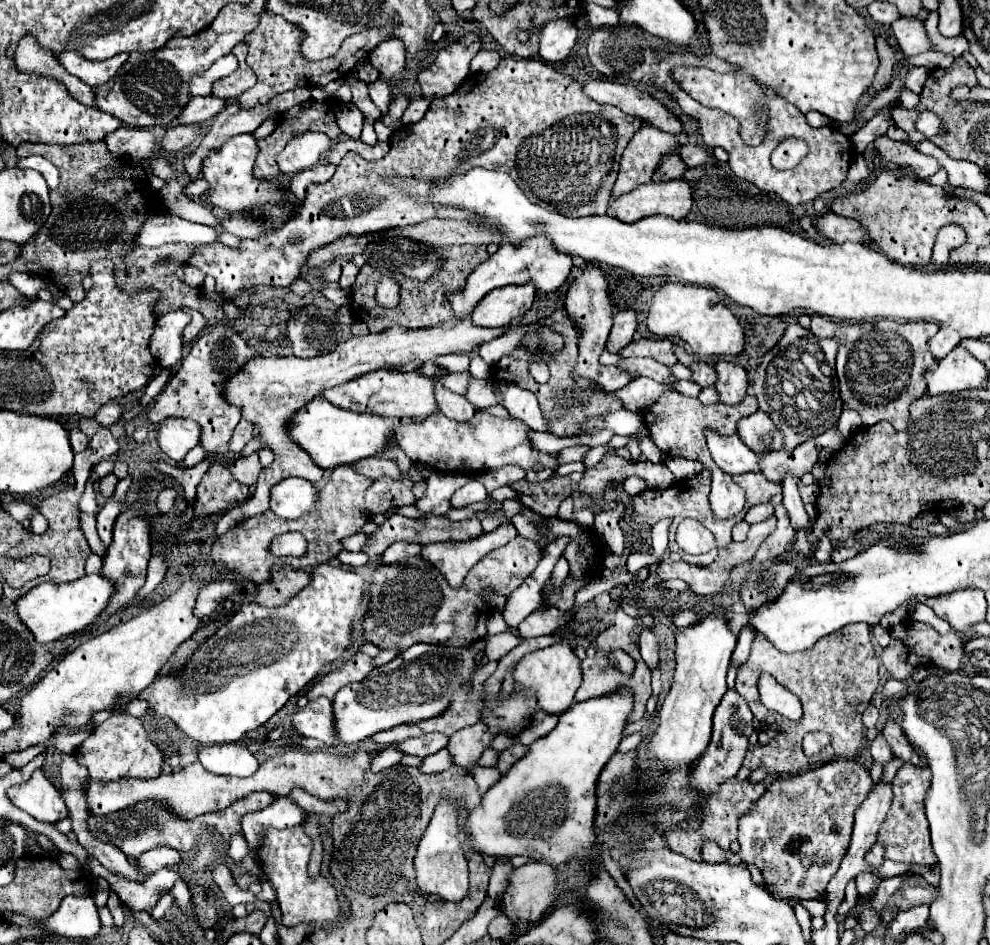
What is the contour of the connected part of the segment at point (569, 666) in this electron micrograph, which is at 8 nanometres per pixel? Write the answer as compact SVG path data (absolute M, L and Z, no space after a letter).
M558 642L524 656L524 660L514 668L514 682L536 694L538 710L544 710L548 714L562 714L574 704L574 694L582 682L580 660L574 656L572 648L566 642Z

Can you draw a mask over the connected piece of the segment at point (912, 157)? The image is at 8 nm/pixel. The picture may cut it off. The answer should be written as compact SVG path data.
M888 136L876 138L874 144L876 144L880 156L886 162L892 162L900 170L900 174L912 174L916 178L926 178L942 168L934 156L918 152L912 144L894 142Z

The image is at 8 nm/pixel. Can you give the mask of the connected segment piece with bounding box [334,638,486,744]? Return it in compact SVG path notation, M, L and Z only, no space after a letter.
M486 638L456 650L430 644L410 646L400 654L400 666L398 658L394 658L392 662L374 668L374 672L368 674L360 684L346 686L338 692L334 698L338 738L346 744L360 744L382 730L442 716L448 710L454 692L464 684L470 684L474 674L482 668L482 662L476 662L476 656L484 650Z

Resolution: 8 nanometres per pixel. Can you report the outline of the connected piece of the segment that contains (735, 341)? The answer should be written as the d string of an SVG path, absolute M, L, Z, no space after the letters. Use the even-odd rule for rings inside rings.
M682 282L662 284L648 310L648 330L660 338L686 340L696 356L740 354L744 350L744 330L736 316L720 302L714 288L692 286Z

